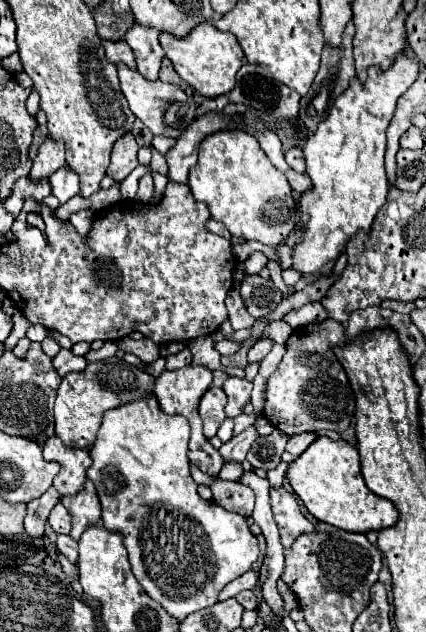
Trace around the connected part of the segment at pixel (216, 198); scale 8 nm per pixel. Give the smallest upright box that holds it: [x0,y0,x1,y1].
[190,130,298,246]

